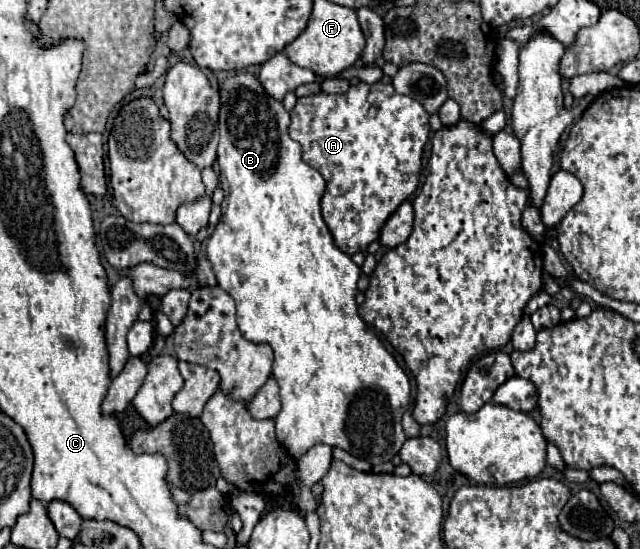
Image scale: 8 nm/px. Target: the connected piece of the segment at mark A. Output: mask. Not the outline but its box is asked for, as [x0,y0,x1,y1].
[290,82,430,256]

